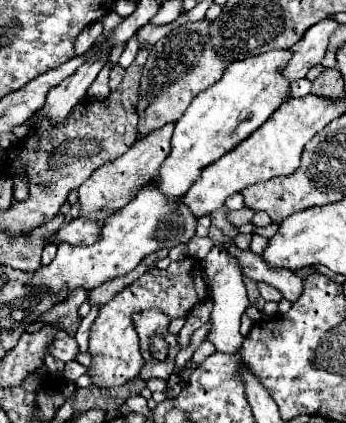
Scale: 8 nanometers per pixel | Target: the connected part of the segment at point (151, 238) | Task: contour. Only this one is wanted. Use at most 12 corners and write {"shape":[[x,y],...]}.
{"shape":[[289,50],[229,64],[95,244],[57,244],[29,288],[67,296],[187,244],[205,166],[289,98]]}

